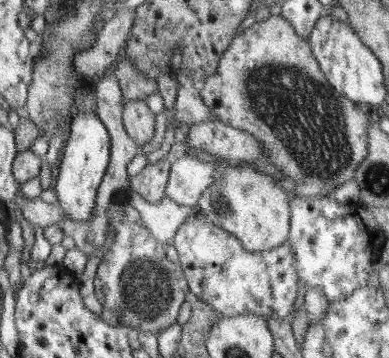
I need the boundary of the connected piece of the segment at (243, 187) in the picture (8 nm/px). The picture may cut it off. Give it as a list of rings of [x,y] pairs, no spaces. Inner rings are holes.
[[[217,157],[221,178],[202,193],[196,208],[212,224],[230,232],[242,247],[252,253],[276,249],[289,239],[290,206],[292,194],[284,191],[276,179],[259,174],[249,163],[230,162]]]

